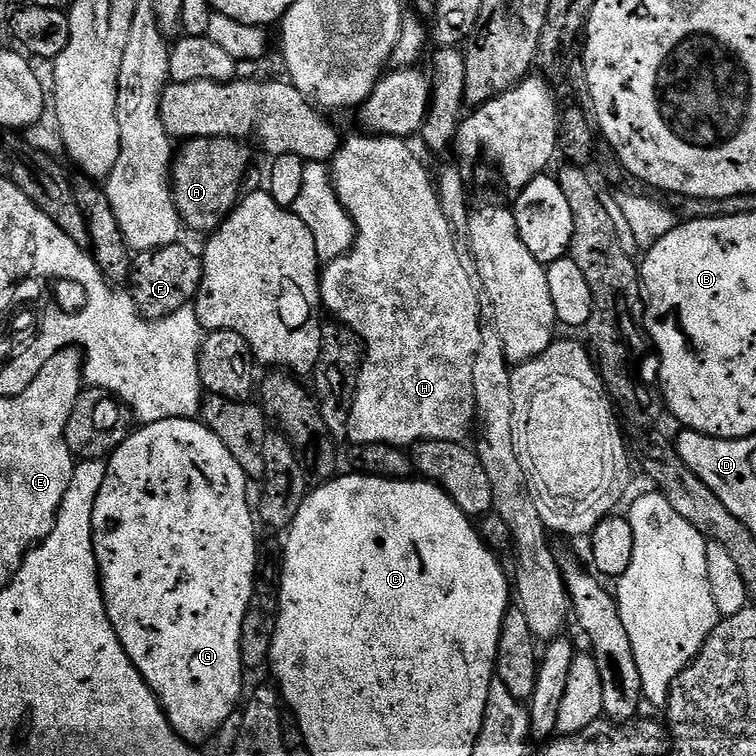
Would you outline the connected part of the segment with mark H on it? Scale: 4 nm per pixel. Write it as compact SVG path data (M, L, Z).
M363 134L364 136L352 136L348 141L341 143L337 147L336 155L332 157L330 161L330 173L332 180L332 187L335 188L338 199L342 207L348 211L350 218L356 225L356 240L353 242L351 251L348 251L343 256L338 257L336 260L327 261L326 267L320 274L320 302L325 309L328 308L333 312L335 319L339 323L343 324L345 328L356 333L358 339L360 339L361 345L364 349L364 364L360 368L360 377L358 378L358 386L356 387L356 397L354 398L354 406L352 407L352 413L348 416L348 434L347 439L353 440L356 446L362 444L394 444L397 446L415 446L420 443L421 440L455 440L457 442L465 439L464 435L468 431L473 431L474 421L476 420L476 399L474 398L474 364L478 358L478 350L480 349L480 343L482 342L482 330L480 329L480 311L478 310L478 297L474 295L474 290L470 286L470 281L466 275L462 262L458 262L458 254L456 253L456 233L452 230L452 223L446 218L446 214L442 210L440 205L440 194L437 185L434 183L434 176L424 169L424 164L418 157L412 153L412 148L407 139L399 136L381 136L379 134Z

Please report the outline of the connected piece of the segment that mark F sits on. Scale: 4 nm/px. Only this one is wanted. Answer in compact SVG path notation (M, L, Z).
M184 242L162 246L158 250L135 253L130 277L132 300L144 319L165 320L180 308L187 308L195 301L203 273L203 259L197 253L195 256Z

